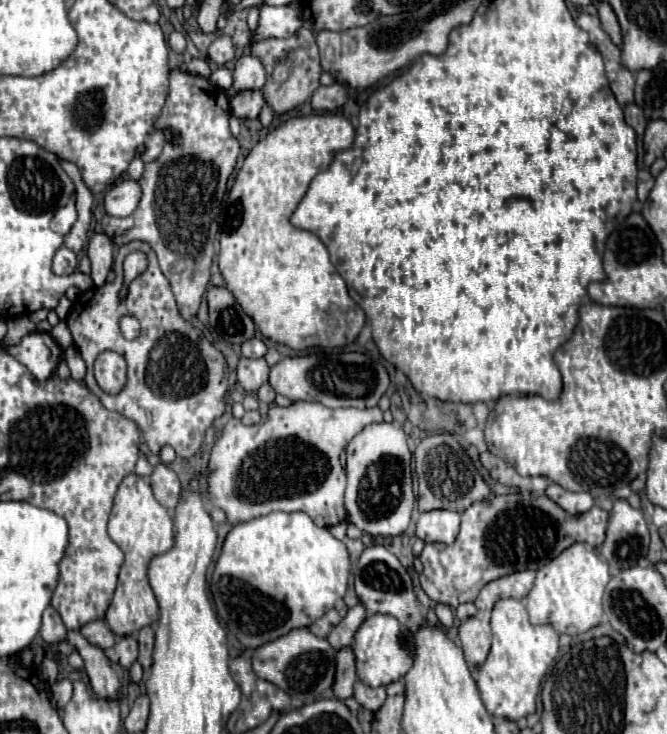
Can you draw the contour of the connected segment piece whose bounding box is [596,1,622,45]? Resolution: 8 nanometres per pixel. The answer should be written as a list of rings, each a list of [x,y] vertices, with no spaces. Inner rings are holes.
[[[598,1],[596,3],[596,9],[598,9],[598,19],[602,23],[602,29],[608,33],[608,37],[612,39],[614,45],[622,45],[622,35],[620,35],[620,25],[618,25],[618,19],[612,11],[612,7],[604,1]]]

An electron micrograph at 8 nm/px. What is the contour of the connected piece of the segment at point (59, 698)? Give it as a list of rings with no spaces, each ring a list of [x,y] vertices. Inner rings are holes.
[[[56,681],[54,683],[54,705],[64,707],[72,697],[72,683],[70,681]]]

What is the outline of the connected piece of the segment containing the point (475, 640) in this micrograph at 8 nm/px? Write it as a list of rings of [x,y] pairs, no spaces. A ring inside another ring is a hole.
[[[480,611],[476,617],[462,621],[458,627],[458,635],[460,635],[460,645],[464,649],[468,667],[476,671],[486,661],[486,655],[490,651],[490,639],[492,639],[490,613]]]

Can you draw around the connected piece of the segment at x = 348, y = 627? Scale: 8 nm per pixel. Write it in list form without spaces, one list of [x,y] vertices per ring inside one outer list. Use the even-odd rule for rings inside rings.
[[[356,605],[348,611],[348,615],[330,631],[330,635],[326,637],[326,641],[336,649],[340,651],[342,647],[350,647],[352,645],[352,637],[356,633],[356,629],[360,627],[360,623],[364,621],[366,617],[366,609],[362,605]]]

